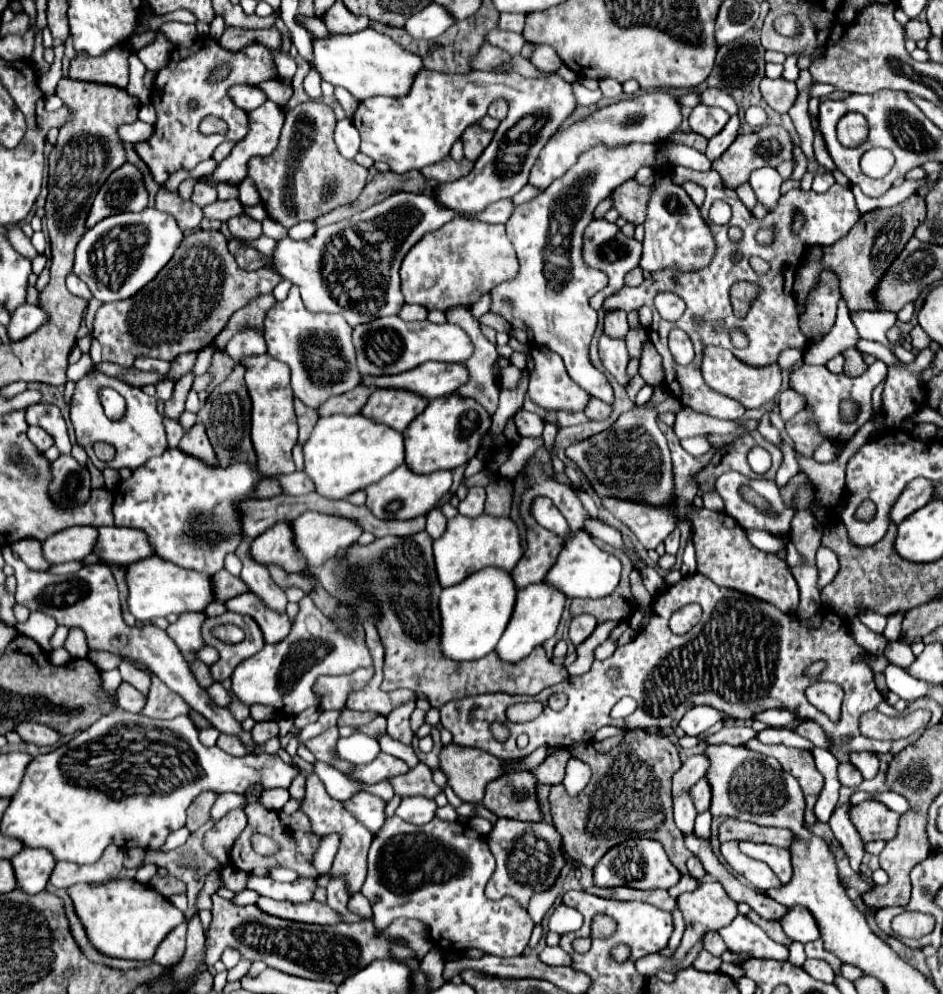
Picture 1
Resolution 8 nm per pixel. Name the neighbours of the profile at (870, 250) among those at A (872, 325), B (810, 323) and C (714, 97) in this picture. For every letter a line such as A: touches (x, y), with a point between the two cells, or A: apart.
A: touches (863, 309)
B: touches (817, 280)
C: apart

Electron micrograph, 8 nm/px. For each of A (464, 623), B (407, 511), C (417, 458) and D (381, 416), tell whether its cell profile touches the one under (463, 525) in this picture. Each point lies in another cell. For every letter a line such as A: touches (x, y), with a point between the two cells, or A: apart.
A: touches (476, 572)
B: apart
C: apart
D: apart

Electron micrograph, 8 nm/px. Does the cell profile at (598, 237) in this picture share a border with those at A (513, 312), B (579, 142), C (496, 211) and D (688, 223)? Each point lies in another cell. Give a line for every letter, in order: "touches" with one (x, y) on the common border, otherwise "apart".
A: touches (592, 268)
B: apart
C: apart
D: touches (641, 254)

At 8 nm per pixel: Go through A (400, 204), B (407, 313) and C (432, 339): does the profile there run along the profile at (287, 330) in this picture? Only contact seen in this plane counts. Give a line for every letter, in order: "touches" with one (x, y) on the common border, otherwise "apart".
A: touches (320, 311)
B: apart
C: touches (353, 353)

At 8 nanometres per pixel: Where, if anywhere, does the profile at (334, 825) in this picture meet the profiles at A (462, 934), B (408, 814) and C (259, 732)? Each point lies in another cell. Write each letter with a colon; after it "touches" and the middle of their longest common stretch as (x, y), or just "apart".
A: touches (367, 863)
B: apart
C: apart

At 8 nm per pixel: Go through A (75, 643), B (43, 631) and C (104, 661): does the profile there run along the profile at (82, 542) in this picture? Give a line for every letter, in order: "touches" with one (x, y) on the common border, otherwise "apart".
A: apart
B: apart
C: apart

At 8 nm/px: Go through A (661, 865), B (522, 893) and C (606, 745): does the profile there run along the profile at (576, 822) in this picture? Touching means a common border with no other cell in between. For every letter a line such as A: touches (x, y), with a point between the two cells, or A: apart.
A: touches (644, 838)
B: touches (559, 835)
C: touches (611, 748)

